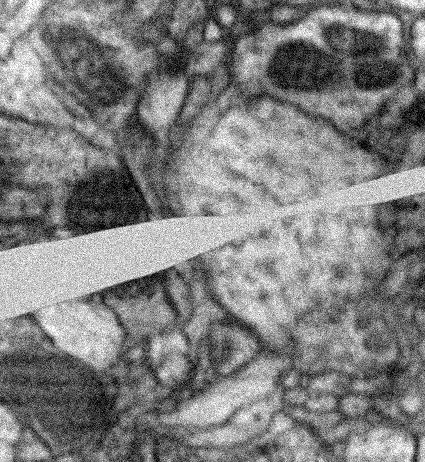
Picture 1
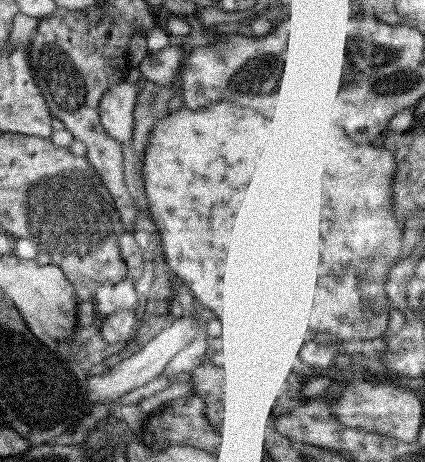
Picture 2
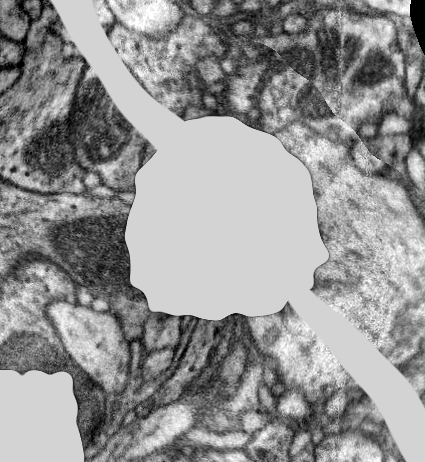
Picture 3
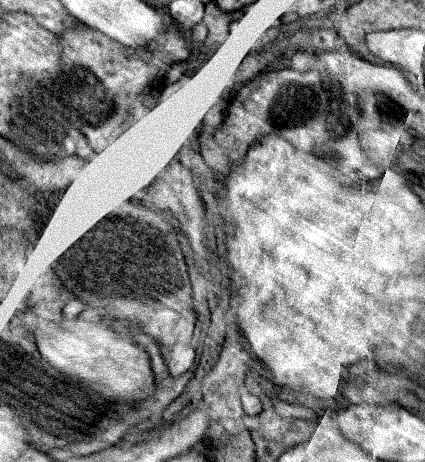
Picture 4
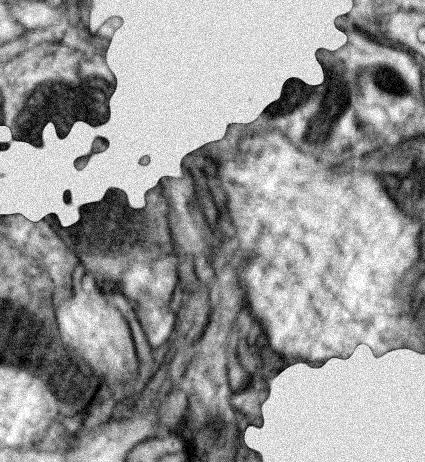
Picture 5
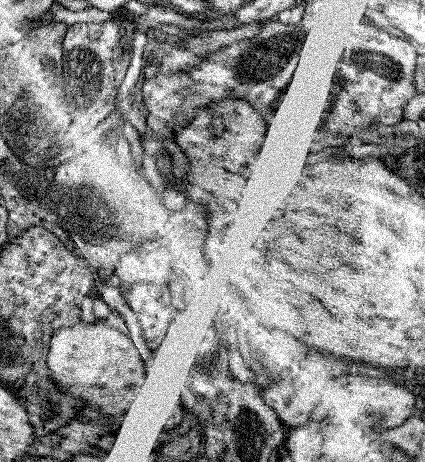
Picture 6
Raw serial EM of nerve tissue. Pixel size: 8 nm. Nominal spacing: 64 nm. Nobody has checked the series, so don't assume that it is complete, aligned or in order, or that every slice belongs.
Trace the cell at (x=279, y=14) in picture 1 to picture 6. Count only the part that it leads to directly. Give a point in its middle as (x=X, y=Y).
(x=292, y=17)

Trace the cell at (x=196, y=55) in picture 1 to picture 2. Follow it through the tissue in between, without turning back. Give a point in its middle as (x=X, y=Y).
(x=160, y=68)

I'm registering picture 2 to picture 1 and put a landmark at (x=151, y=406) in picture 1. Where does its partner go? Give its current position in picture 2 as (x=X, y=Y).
(x=96, y=371)

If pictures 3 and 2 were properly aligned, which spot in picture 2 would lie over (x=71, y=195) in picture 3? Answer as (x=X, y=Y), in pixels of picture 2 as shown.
(x=45, y=143)

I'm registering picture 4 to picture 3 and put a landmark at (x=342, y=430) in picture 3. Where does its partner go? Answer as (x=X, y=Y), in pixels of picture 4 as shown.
(x=379, y=403)

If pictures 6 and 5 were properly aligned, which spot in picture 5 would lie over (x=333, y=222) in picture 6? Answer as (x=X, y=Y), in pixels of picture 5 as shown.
(x=328, y=240)

